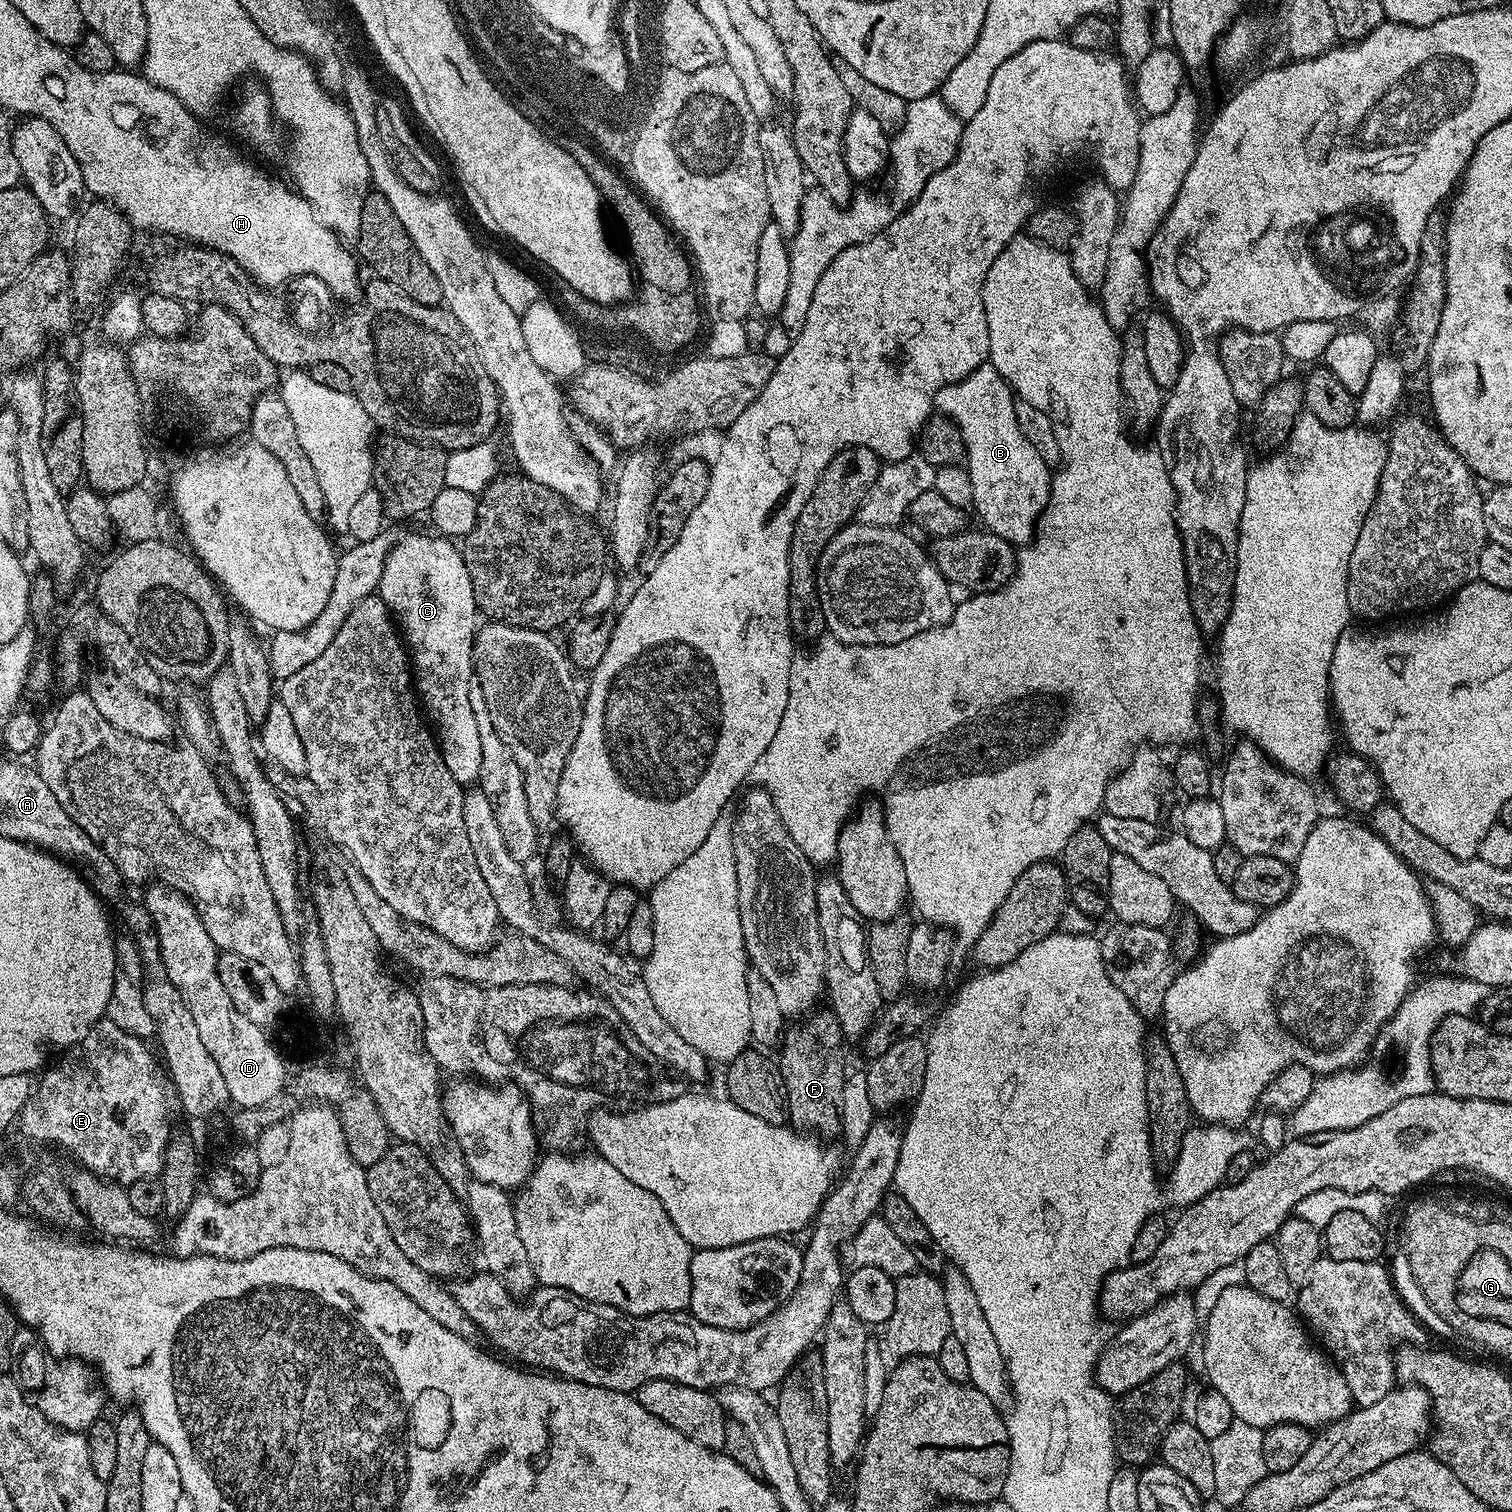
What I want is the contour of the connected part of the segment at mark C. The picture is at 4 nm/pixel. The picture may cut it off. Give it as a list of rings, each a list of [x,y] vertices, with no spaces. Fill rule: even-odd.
[[[431,534],[432,536],[406,536],[401,535],[399,540],[389,550],[387,558],[385,558],[385,568],[382,570],[382,576],[379,584],[378,594],[384,599],[384,605],[388,607],[392,613],[395,623],[398,625],[399,631],[402,633],[403,639],[406,641],[407,647],[410,649],[411,663],[414,665],[414,688],[418,693],[419,703],[422,705],[423,711],[426,713],[427,719],[430,721],[431,727],[434,729],[434,735],[440,746],[440,753],[446,762],[446,770],[450,770],[450,774],[462,786],[472,786],[480,779],[480,766],[482,762],[483,742],[480,737],[482,725],[476,714],[476,706],[472,703],[473,691],[470,688],[470,682],[474,678],[473,665],[473,637],[478,629],[478,609],[474,602],[474,590],[470,586],[470,574],[466,570],[466,562],[462,555],[461,549],[456,548],[451,539],[445,538],[439,534]]]

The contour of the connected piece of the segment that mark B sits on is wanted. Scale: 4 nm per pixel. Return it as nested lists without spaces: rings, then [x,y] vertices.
[[[989,362],[966,374],[966,378],[938,390],[934,408],[939,415],[951,418],[956,429],[962,434],[966,467],[972,487],[971,507],[976,508],[980,515],[980,520],[984,523],[981,525],[987,531],[1009,540],[1013,546],[1023,546],[1032,543],[1032,538],[1036,535],[1036,524],[1044,513],[1044,507],[1048,505],[1053,473],[1049,464],[1042,462],[1042,454],[1038,454],[1038,450],[1034,450],[1034,446],[1026,442],[1022,430],[1018,430],[1018,418],[1014,418],[1016,399],[1011,384],[1008,384]]]

